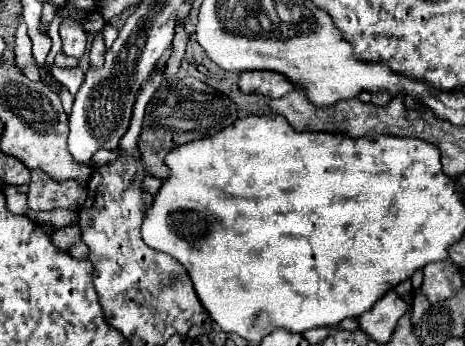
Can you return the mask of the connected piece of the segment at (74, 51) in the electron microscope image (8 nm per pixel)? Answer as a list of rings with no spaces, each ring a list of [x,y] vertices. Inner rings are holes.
[[[65,20],[61,24],[61,40],[63,40],[63,54],[81,58],[87,46],[87,34],[77,20]]]

